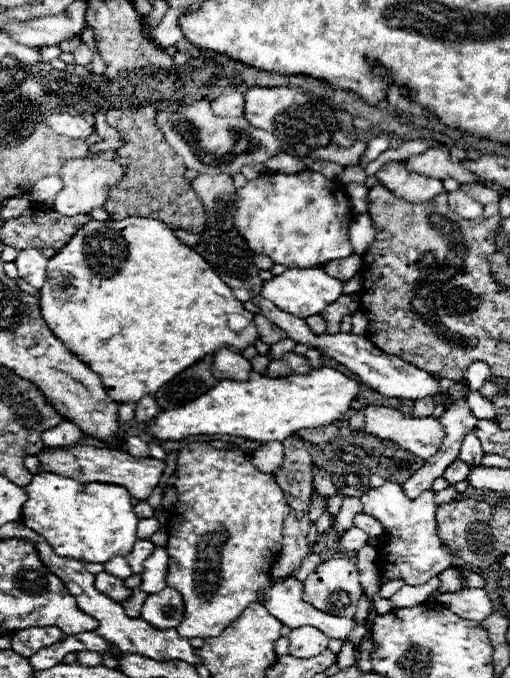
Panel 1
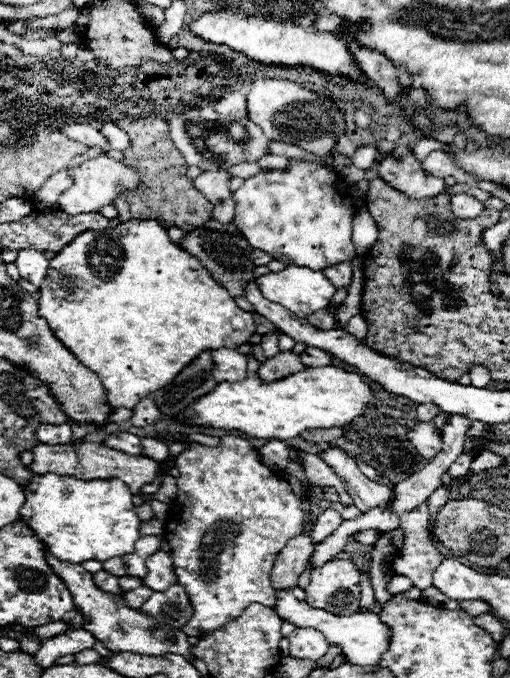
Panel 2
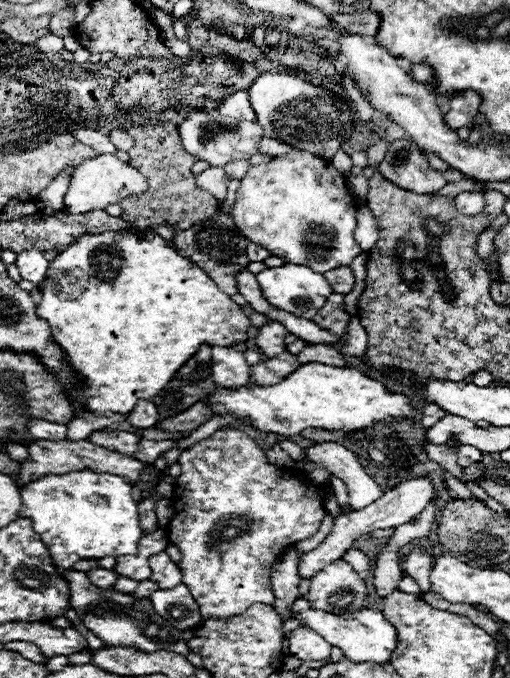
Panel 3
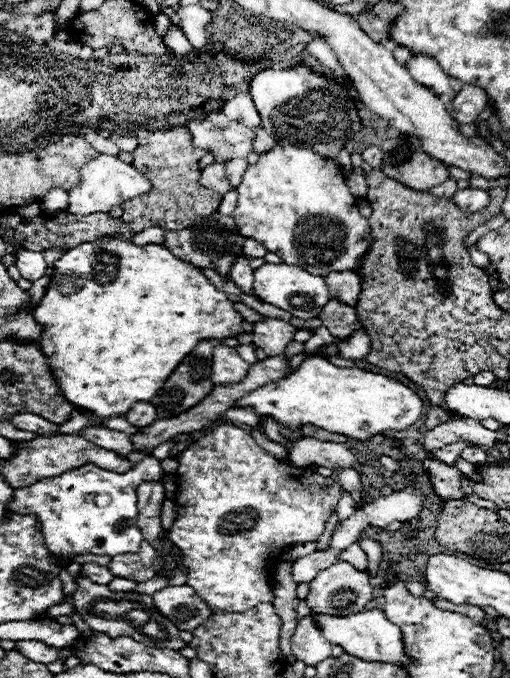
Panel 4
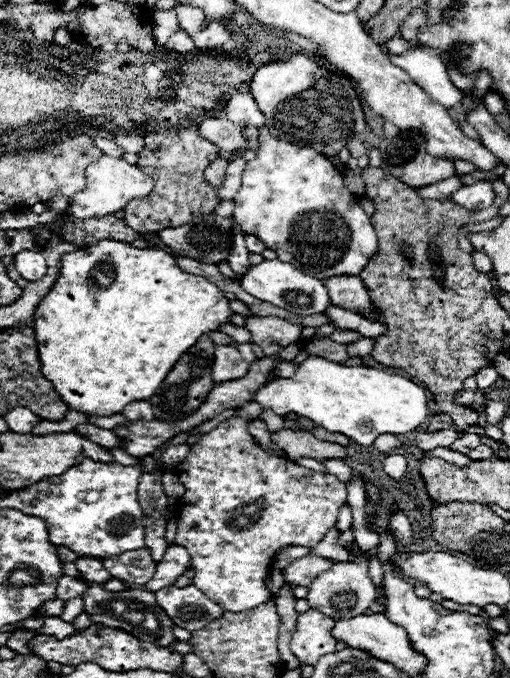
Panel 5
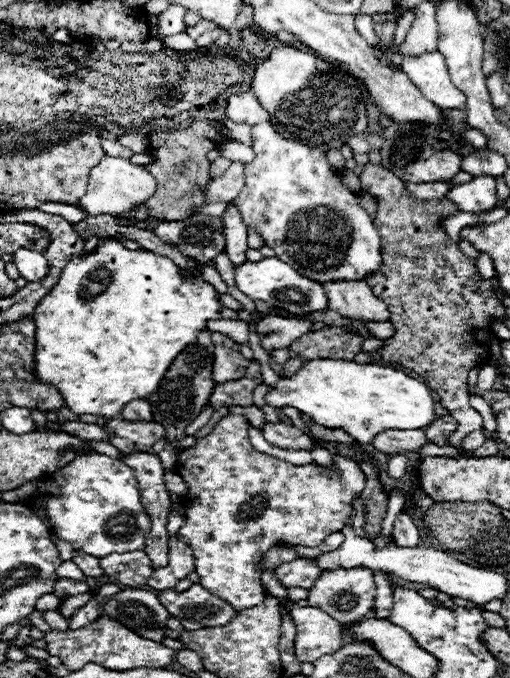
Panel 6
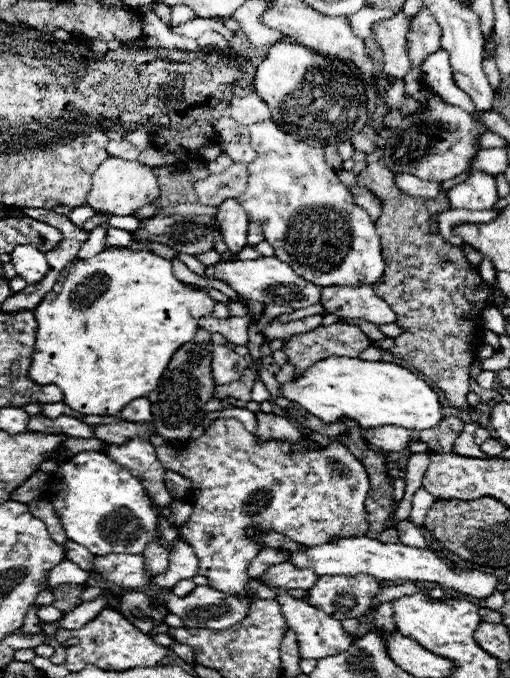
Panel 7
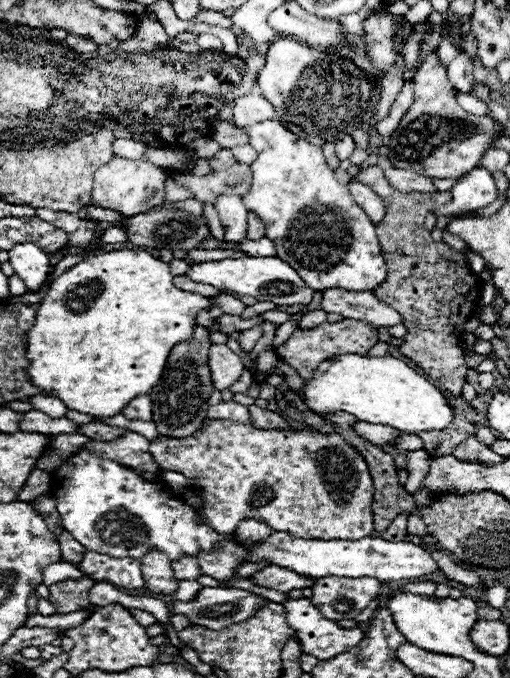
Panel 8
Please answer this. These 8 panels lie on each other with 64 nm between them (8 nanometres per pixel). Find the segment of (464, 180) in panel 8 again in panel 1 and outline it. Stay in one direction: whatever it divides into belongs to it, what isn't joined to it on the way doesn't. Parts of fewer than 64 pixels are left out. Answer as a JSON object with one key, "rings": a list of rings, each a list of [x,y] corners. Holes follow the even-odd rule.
{"rings":[[[456,190],[456,192],[448,194],[448,208],[452,212],[456,212],[464,220],[474,220],[474,218],[478,218],[482,214],[484,206],[478,200],[474,200],[472,196]]]}

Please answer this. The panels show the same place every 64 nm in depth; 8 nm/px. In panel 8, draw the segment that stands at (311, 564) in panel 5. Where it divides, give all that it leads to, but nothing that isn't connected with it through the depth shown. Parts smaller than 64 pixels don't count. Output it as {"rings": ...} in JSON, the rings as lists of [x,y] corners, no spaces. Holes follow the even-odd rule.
{"rings":[[[268,566],[264,570],[260,570],[256,576],[252,576],[250,580],[254,580],[260,586],[266,588],[274,588],[278,592],[290,592],[290,590],[302,590],[302,588],[310,588],[314,586],[314,578],[296,574],[294,570],[282,568],[282,566]]]}

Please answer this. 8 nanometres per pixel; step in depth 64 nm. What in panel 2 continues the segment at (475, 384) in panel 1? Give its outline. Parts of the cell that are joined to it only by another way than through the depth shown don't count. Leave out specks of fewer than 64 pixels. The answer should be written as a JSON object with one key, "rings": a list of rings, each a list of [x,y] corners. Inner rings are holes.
{"rings":[[[474,366],[468,374],[472,380],[472,386],[476,386],[476,388],[486,388],[486,384],[492,380],[486,366]]]}

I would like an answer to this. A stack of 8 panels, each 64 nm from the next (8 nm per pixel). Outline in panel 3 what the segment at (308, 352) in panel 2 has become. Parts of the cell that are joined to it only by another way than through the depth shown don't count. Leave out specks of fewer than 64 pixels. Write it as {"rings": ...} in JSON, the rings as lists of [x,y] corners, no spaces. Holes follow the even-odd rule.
{"rings":[[[318,344],[318,346],[306,346],[306,348],[298,354],[298,360],[300,360],[302,364],[320,362],[320,364],[330,364],[330,366],[346,366],[340,352],[336,352],[334,348],[322,346],[322,344]]]}

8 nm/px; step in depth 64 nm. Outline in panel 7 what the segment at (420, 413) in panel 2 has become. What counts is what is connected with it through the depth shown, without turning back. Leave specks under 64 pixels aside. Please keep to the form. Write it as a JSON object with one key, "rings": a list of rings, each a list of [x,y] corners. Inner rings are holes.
{"rings":[[[448,416],[432,430],[420,432],[420,440],[426,442],[428,446],[432,446],[434,452],[446,454],[446,452],[452,452],[454,440],[460,434],[460,428],[462,428],[462,420],[456,416]]]}

